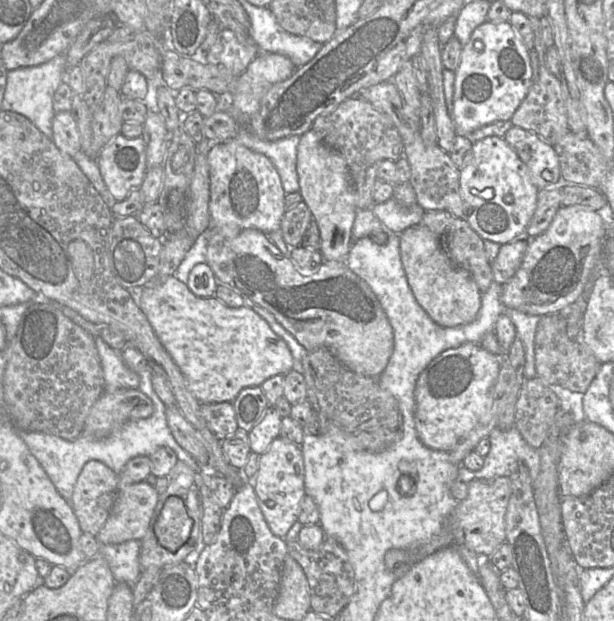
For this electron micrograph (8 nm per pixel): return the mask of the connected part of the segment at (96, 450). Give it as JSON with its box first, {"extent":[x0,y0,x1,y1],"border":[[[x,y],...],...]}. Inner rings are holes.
{"extent":[17,368,203,504],"border":[[[147,368],[143,373],[139,374],[139,386],[138,390],[145,394],[153,403],[153,413],[148,418],[130,420],[124,423],[119,429],[111,433],[105,438],[96,439],[89,435],[80,435],[74,441],[67,441],[58,436],[46,434],[43,432],[30,432],[25,430],[20,430],[17,428],[17,433],[21,439],[28,446],[31,454],[37,459],[41,467],[44,469],[49,479],[55,486],[58,493],[70,504],[73,491],[77,482],[77,479],[84,467],[84,465],[89,461],[100,461],[109,467],[116,475],[119,475],[126,463],[137,456],[150,456],[160,447],[169,447],[171,448],[178,461],[185,463],[193,472],[193,477],[195,473],[201,473],[203,475],[203,469],[201,466],[193,459],[193,457],[184,450],[173,437],[166,420],[166,405],[160,400],[160,398],[155,393],[152,386],[152,375],[153,372],[150,368]]]}

